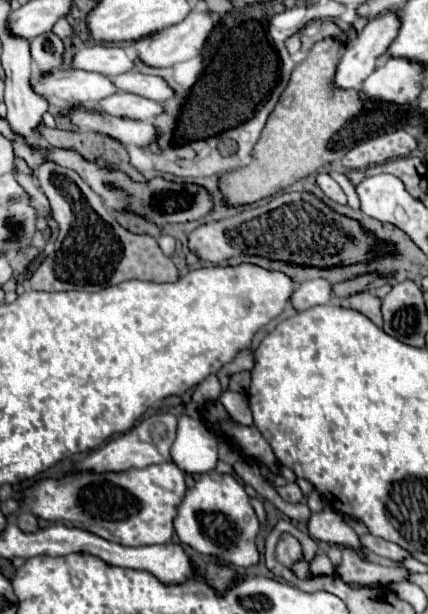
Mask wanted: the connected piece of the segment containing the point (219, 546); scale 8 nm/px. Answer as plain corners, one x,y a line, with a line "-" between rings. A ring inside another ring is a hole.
218,471
204,473
202,479
196,481
194,489
186,491
186,497
178,509
178,517
174,521
174,529
182,543
190,545
204,557
218,561
220,565
246,569
260,561
256,547
260,521
252,509
244,485
234,475
224,475

